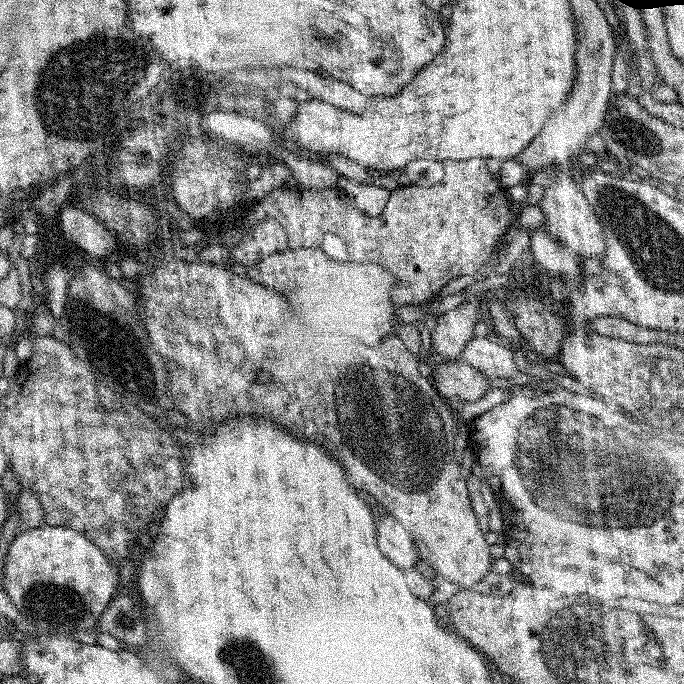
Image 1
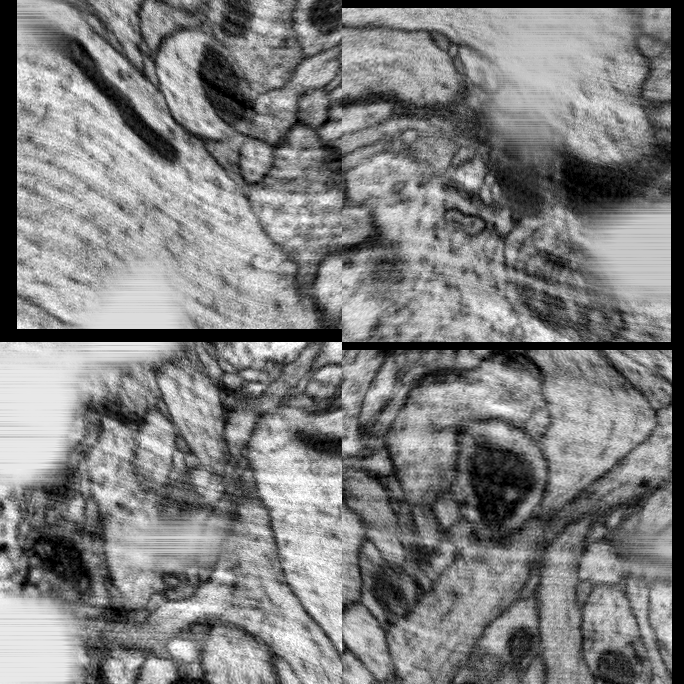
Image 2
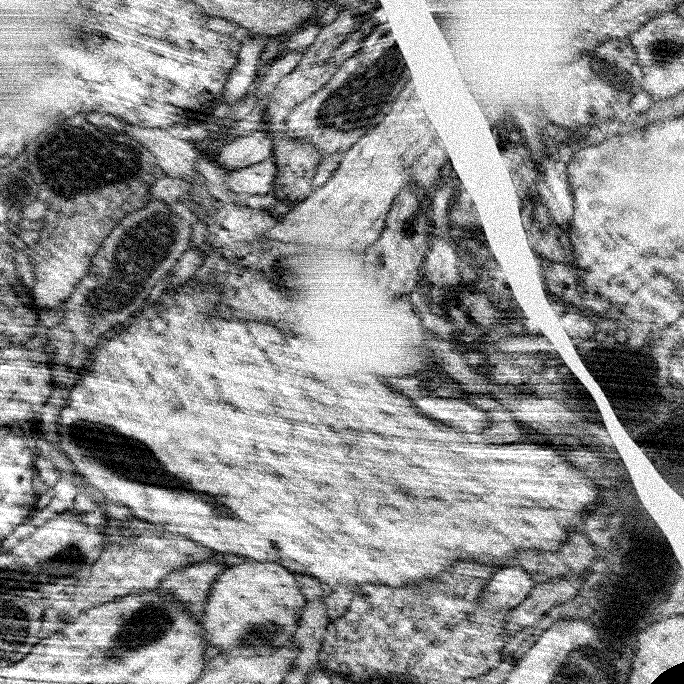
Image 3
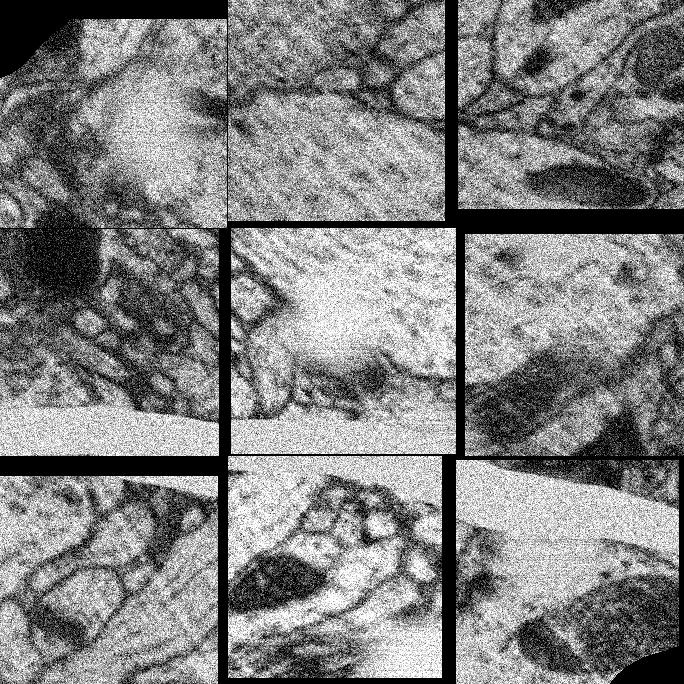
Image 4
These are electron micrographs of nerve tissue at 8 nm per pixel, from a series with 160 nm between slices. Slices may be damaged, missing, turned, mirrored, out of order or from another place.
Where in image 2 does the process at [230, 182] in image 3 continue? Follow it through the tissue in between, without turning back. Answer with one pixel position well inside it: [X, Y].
[159, 675]

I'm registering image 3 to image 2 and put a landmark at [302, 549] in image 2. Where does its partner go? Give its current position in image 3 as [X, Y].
[206, 365]

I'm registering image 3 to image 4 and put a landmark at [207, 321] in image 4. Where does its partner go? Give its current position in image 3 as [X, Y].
[436, 333]

